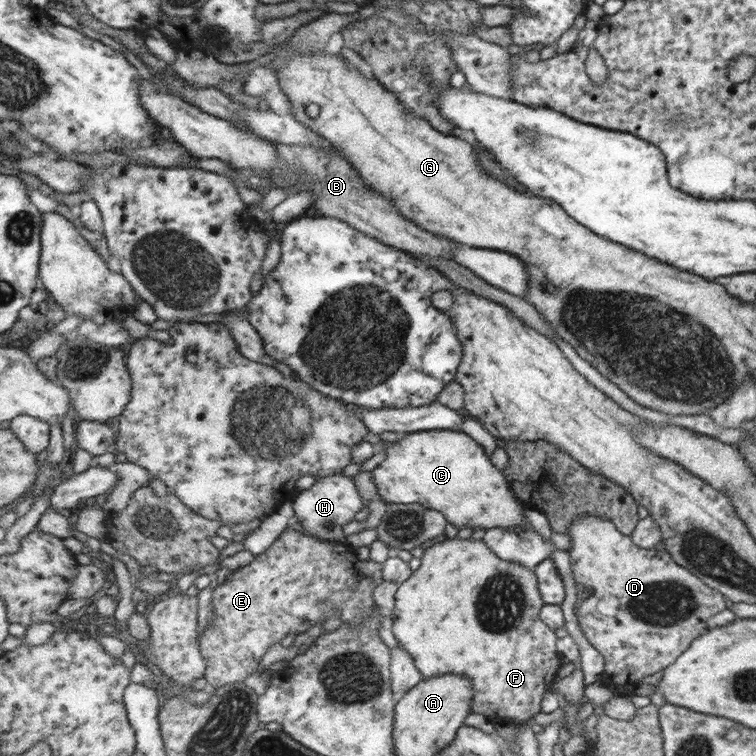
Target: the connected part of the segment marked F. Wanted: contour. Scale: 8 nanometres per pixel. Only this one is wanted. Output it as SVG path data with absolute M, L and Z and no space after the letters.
M445 538L423 549L419 567L398 584L389 630L399 648L409 654L423 680L433 676L467 676L467 680L473 680L472 712L520 723L541 710L543 692L550 690L559 668L555 634L539 618L543 606L533 569L497 558L481 539Z

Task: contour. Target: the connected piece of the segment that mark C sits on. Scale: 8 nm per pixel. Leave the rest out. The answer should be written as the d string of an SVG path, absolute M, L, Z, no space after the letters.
M426 430L405 433L395 442L384 443L379 447L385 450L385 458L370 471L376 494L385 503L420 504L428 509L442 513L449 524L458 529L462 526L475 528L509 528L523 524L521 506L511 498L503 476L491 466L482 446L470 436L459 431Z

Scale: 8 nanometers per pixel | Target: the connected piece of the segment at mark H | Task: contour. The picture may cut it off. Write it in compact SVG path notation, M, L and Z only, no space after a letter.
M339 472L331 476L315 478L310 488L299 491L291 497L293 511L292 522L297 522L307 536L323 541L343 542L341 528L353 520L353 516L361 510L361 498L351 482L351 478L341 476Z

